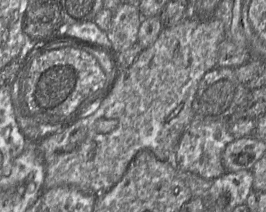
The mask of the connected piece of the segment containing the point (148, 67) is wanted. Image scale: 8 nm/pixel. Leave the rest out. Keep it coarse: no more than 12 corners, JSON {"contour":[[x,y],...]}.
{"contour":[[164,26],[93,114],[38,142],[44,190],[172,161],[226,34]]}

